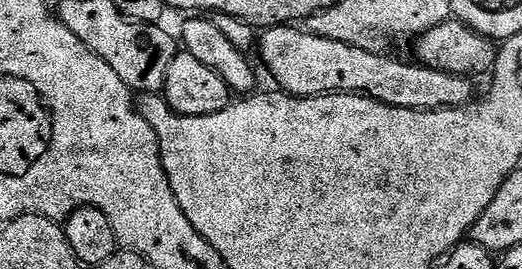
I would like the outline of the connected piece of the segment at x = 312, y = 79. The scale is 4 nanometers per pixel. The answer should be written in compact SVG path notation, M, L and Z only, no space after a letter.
M293 24L278 25L261 34L262 61L275 81L277 88L291 97L323 97L329 93L356 93L372 98L385 105L401 109L454 109L458 105L469 105L475 100L475 82L468 77L452 75L444 71L430 69L426 65L397 61L394 57L381 57L373 48L362 49L359 45L340 43L336 39L322 37L319 33L307 31Z

